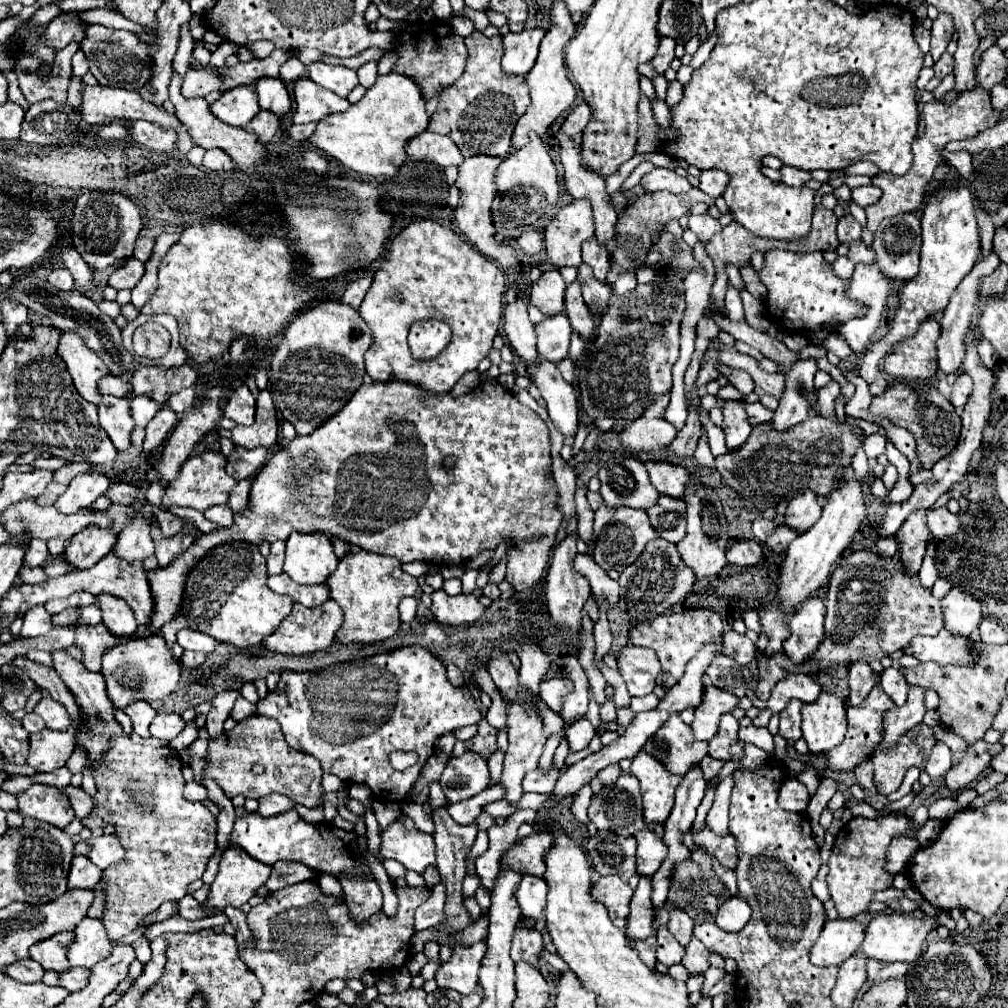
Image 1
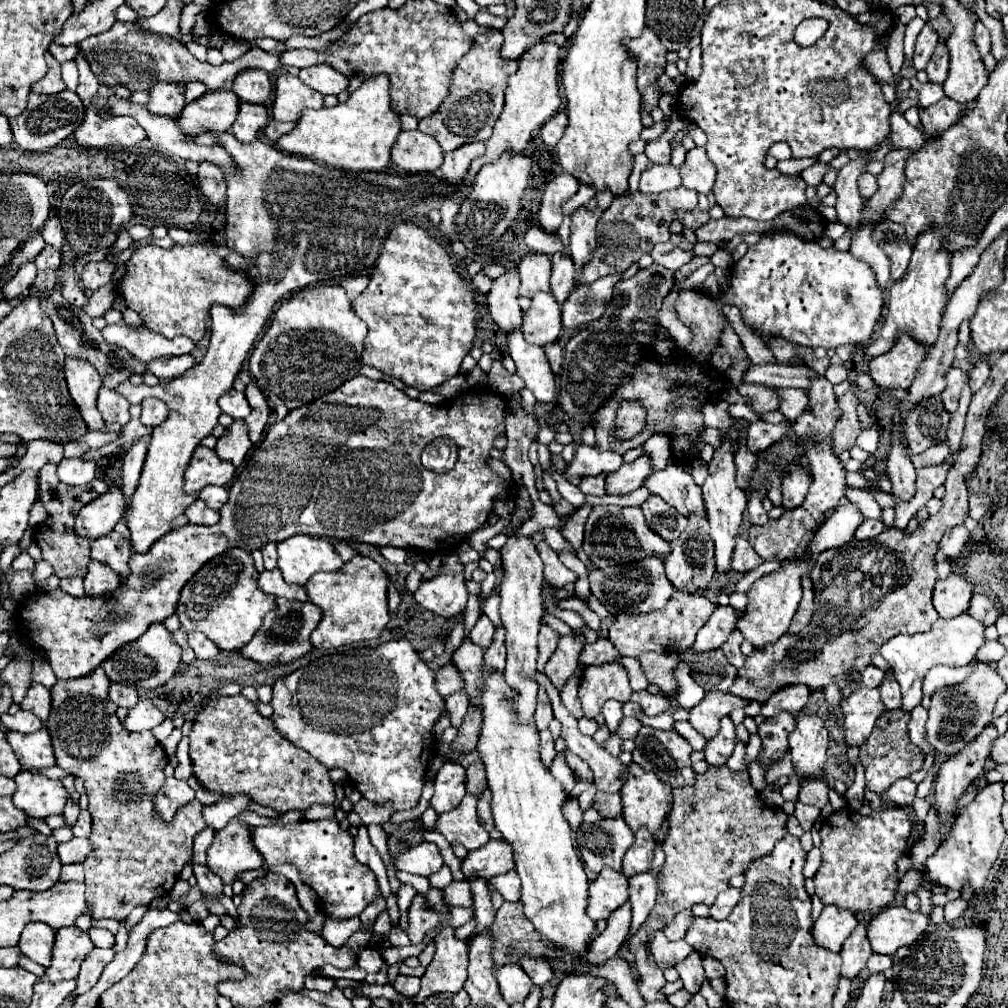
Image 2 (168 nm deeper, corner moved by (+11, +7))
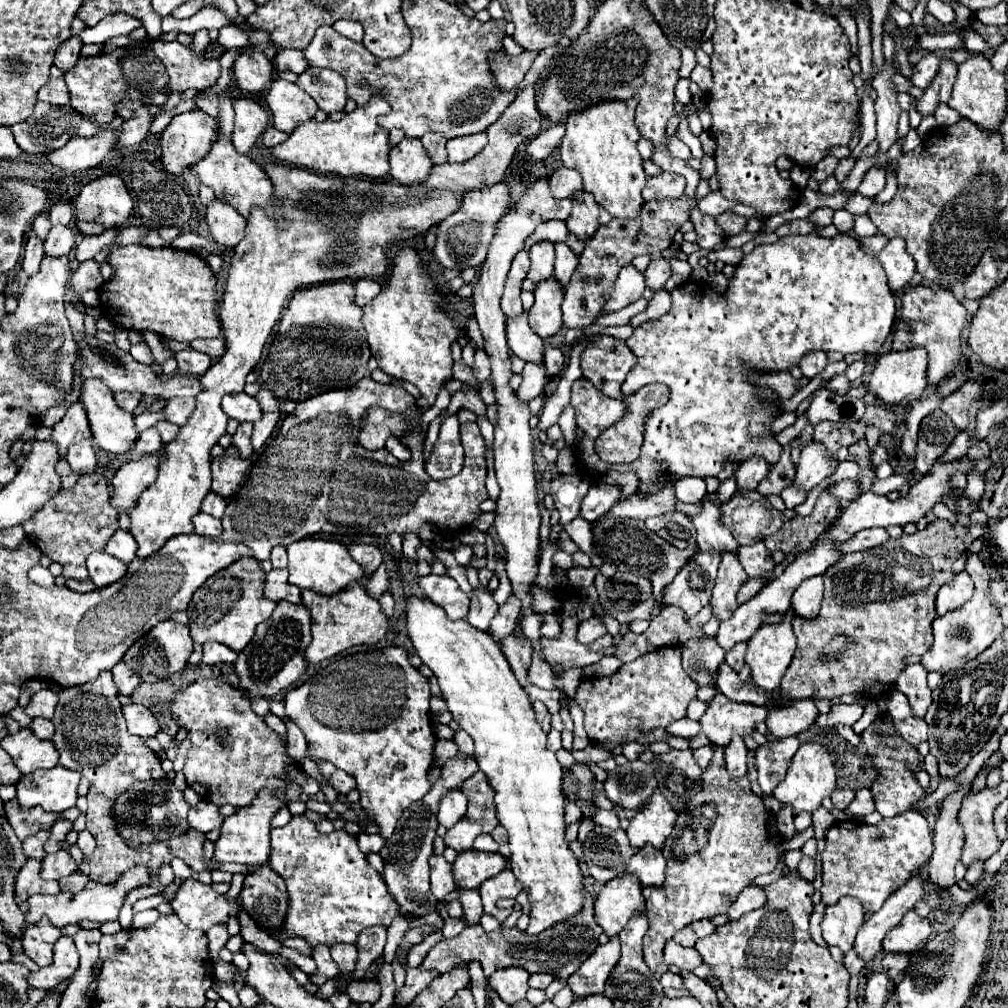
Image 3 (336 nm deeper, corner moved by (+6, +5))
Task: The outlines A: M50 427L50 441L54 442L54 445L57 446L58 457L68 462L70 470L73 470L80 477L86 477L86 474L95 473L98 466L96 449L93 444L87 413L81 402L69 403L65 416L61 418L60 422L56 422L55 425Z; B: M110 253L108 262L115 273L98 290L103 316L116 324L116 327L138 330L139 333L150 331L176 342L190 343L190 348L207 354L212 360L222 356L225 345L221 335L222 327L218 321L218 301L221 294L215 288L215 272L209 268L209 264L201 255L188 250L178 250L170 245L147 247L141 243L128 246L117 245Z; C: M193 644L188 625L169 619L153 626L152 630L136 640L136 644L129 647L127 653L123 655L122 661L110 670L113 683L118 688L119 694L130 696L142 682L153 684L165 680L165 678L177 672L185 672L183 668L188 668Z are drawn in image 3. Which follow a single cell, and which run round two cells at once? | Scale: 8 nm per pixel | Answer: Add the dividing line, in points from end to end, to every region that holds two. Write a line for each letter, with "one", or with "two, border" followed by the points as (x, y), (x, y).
A: two, border (91, 440), (77, 441), (68, 449), (64, 458)
B: two, border (220, 335), (211, 338), (196, 337), (190, 343)
C: two, border (122, 660), (132, 670), (142, 681)

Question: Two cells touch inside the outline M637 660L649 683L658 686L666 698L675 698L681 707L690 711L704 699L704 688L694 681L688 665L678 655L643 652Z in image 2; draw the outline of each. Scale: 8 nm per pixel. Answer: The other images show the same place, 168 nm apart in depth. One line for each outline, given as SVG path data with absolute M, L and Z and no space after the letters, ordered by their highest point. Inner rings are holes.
M643 652L637 657L637 660L650 684L658 686L666 698L676 697L679 685L674 671L681 662L681 657L657 652Z
M683 661L678 663L674 675L679 685L678 693L676 693L674 698L681 707L690 711L691 708L697 706L704 699L705 690L694 681L688 665L683 663Z

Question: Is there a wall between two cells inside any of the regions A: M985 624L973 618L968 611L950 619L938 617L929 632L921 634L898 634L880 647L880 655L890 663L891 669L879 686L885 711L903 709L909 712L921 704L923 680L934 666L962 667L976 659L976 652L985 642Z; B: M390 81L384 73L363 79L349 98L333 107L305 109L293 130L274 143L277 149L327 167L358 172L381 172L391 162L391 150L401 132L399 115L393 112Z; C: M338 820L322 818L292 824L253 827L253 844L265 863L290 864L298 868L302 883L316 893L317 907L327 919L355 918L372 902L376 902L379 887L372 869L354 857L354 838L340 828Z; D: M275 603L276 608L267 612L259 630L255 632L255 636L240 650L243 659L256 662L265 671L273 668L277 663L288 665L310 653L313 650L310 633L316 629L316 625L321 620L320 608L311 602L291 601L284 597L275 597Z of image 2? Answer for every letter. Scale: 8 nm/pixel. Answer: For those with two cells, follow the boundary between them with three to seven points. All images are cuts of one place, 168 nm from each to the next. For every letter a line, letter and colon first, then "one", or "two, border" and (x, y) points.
A: two, border (892, 669), (900, 689), (902, 698), (900, 700), (901, 708)
B: one
C: one
D: one

